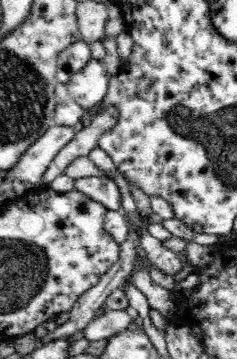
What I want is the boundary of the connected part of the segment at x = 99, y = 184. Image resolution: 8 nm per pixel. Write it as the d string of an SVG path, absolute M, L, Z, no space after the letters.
M86 176L74 179L74 188L102 203L110 210L118 210L121 206L121 196L118 186L107 176Z

